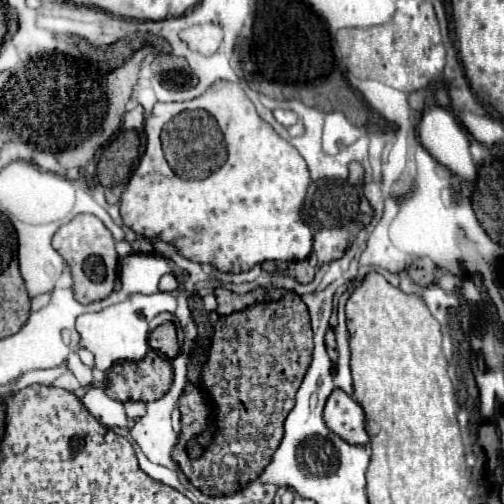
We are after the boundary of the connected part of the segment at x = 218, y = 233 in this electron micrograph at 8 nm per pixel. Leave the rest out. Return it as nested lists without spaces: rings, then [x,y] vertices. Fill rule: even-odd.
[[[218,80],[208,88],[206,94],[190,100],[190,106],[202,106],[204,110],[210,110],[210,114],[218,118],[222,134],[226,134],[226,166],[222,166],[218,174],[210,174],[206,182],[182,182],[182,178],[174,178],[174,172],[170,170],[170,166],[166,166],[166,158],[162,158],[160,132],[162,122],[166,122],[170,114],[178,112],[178,104],[156,104],[144,122],[144,154],[120,198],[120,214],[124,226],[132,228],[144,238],[158,238],[172,244],[178,254],[192,262],[212,264],[216,270],[232,274],[248,272],[256,264],[262,264],[266,260],[300,262],[306,260],[312,252],[312,228],[302,218],[302,206],[310,186],[308,166],[298,150],[288,140],[278,136],[276,130],[256,114],[256,108],[248,98],[246,88],[248,84],[244,80]]]

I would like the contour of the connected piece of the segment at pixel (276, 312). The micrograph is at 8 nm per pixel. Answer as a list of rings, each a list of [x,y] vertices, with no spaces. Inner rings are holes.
[[[294,292],[284,294],[284,298],[278,302],[258,302],[218,320],[214,326],[210,356],[202,370],[204,386],[218,406],[218,432],[214,434],[206,454],[196,460],[184,458],[186,444],[192,440],[192,436],[206,430],[208,402],[204,392],[194,384],[188,384],[180,398],[182,434],[178,438],[178,446],[174,448],[174,460],[180,464],[182,472],[192,484],[206,494],[216,496],[232,494],[250,480],[258,478],[282,440],[282,424],[288,412],[294,408],[294,394],[312,362],[312,348],[308,308]]]

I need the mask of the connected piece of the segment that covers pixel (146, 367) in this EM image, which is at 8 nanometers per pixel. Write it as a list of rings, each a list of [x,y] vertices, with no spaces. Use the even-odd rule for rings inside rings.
[[[148,350],[140,362],[116,362],[106,374],[107,394],[122,403],[158,400],[174,378],[172,362],[156,350]]]

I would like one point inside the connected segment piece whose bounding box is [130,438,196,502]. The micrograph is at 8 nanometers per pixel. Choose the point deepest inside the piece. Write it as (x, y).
(159, 473)

